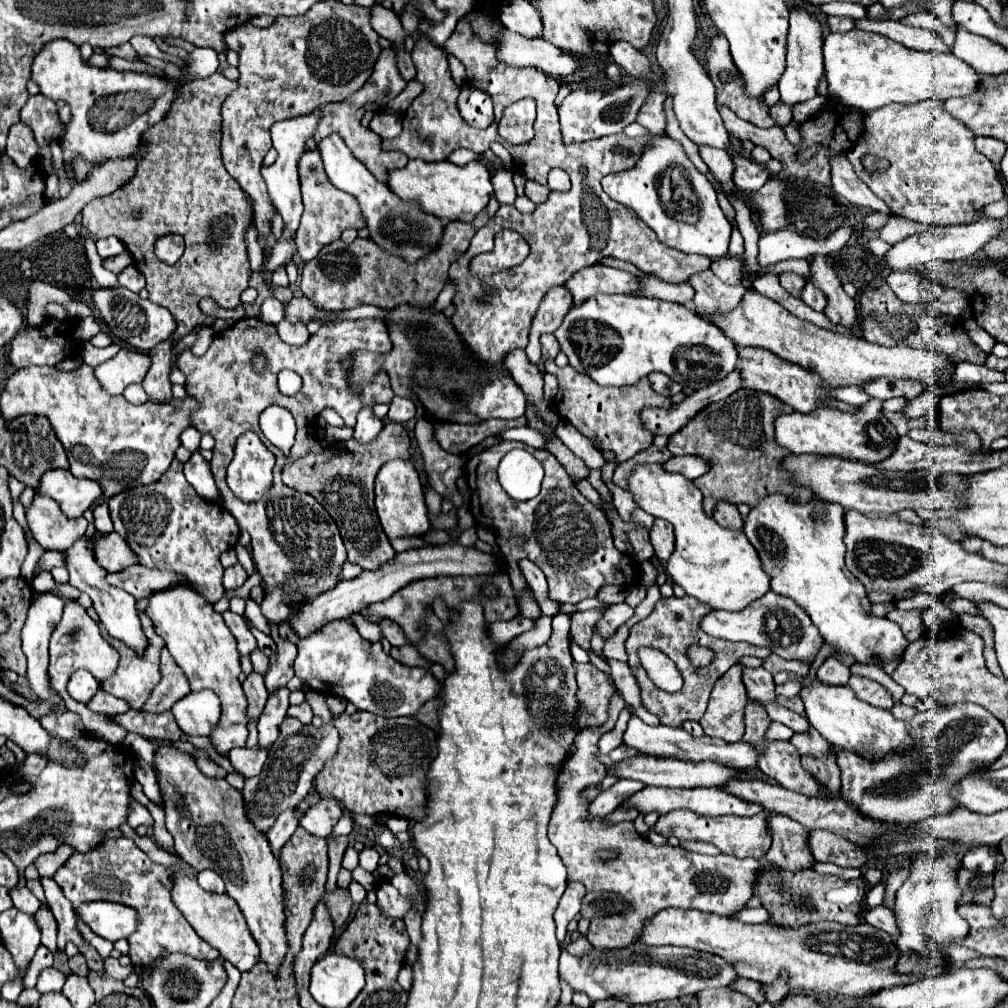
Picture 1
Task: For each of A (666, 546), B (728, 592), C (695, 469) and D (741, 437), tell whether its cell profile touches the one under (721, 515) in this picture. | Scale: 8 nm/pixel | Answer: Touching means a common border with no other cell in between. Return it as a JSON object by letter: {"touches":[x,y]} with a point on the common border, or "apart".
{"A":"apart","B":{"touches":[725,527]},"C":"apart","D":{"touches":[722,501]}}

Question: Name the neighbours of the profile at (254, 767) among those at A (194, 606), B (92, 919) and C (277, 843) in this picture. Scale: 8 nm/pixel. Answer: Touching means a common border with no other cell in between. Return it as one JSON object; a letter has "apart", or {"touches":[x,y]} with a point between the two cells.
{"A":{"touches":[234,748]},"B":"apart","C":"apart"}

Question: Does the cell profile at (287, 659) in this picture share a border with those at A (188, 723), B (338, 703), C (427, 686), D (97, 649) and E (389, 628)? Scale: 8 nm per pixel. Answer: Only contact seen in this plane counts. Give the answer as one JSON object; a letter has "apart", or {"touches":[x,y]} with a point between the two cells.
{"A":"apart","B":"apart","C":{"touches":[295,659]},"D":"apart","E":"apart"}

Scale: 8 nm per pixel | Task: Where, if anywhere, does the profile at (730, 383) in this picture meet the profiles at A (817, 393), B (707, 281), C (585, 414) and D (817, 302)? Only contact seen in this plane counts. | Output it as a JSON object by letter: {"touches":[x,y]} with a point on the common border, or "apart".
{"A":{"touches":[740,377]},"B":"apart","C":{"touches":[641,418]},"D":"apart"}

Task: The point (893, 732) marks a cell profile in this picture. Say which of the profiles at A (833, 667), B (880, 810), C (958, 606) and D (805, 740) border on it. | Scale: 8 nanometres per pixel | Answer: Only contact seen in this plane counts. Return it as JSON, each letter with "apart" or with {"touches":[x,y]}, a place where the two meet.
{"A":{"touches":[830,683]},"B":{"touches":[886,755]},"C":"apart","D":{"touches":[821,735]}}

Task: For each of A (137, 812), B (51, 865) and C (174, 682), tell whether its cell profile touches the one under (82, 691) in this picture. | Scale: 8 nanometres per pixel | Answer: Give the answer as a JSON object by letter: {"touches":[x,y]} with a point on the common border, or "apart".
{"A":"apart","B":"apart","C":"apart"}

